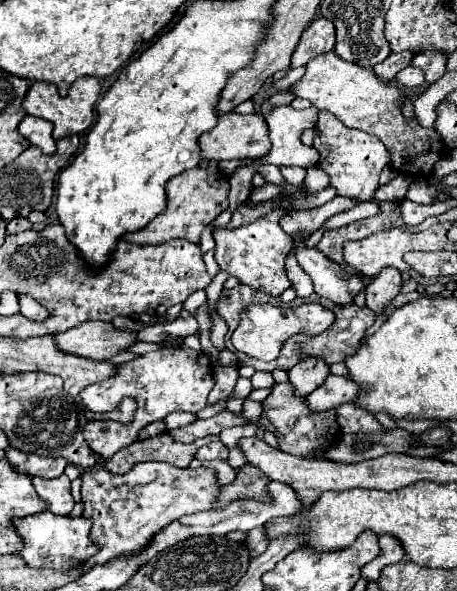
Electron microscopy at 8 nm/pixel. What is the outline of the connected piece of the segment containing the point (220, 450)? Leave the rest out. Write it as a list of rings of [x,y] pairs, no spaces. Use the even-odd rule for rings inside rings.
[[[212,442],[212,444],[206,444],[202,446],[198,452],[196,452],[196,458],[198,460],[228,460],[228,448],[222,444],[222,442]]]

